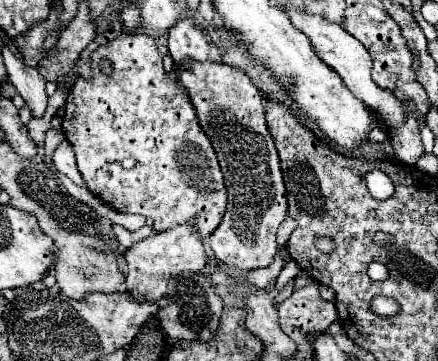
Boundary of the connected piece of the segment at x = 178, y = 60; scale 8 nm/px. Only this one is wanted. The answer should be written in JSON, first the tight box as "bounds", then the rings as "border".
{"bounds":[168,18,222,77],"border":[[[193,18],[182,19],[178,21],[174,27],[170,27],[170,33],[168,33],[168,51],[174,59],[174,75],[178,77],[182,73],[182,63],[186,59],[192,59],[192,61],[222,61],[220,59],[220,49],[216,47],[216,43],[212,43],[211,37],[207,31],[194,23]]]}

